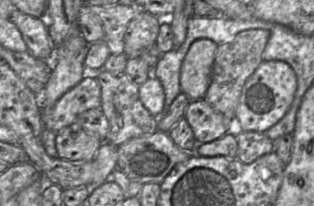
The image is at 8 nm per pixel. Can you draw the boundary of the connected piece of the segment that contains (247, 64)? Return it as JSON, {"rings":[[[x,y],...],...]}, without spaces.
{"rings":[[[246,29],[236,34],[232,41],[219,45],[216,50],[211,81],[203,98],[213,109],[231,121],[236,118],[244,84],[263,62],[262,55],[269,36],[267,29]]]}

